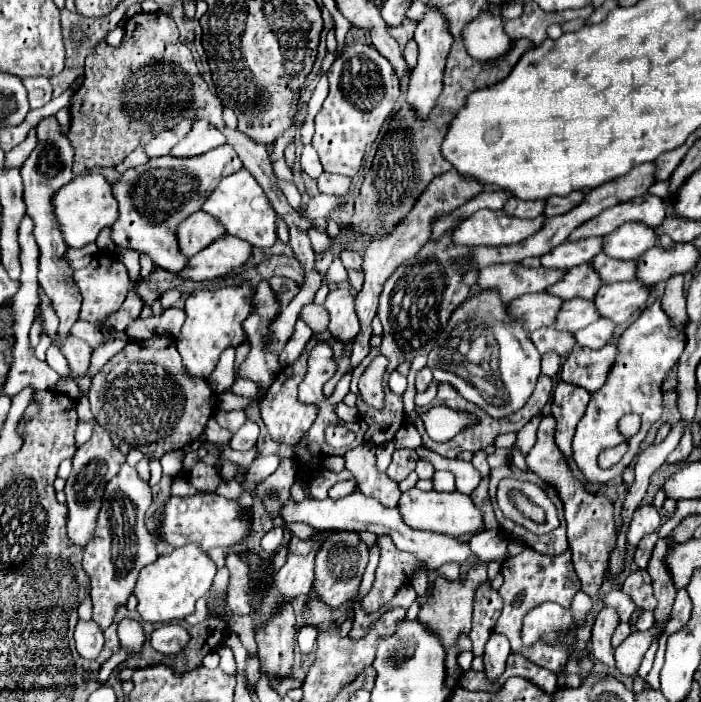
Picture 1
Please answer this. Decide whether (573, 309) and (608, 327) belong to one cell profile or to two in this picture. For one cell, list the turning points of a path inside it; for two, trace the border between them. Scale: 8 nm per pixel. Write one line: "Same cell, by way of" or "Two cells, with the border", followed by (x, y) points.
Two cells, with the border (573, 333), (580, 331), (582, 328), (587, 328), (588, 326), (590, 326), (590, 324), (596, 323), (601, 317)

